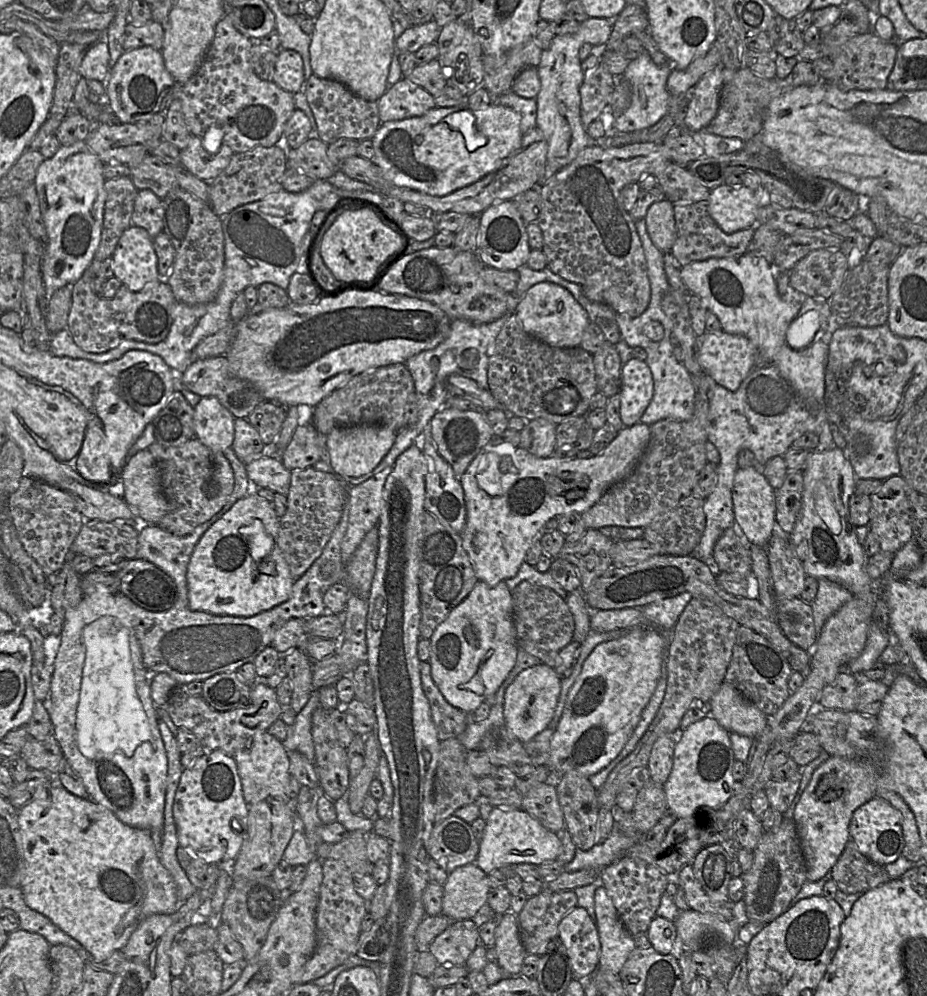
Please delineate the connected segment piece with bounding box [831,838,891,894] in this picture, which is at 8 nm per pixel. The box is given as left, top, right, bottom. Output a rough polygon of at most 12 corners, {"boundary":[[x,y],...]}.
{"boundary":[[851,838],[831,869],[846,894],[891,880],[885,867],[859,852]]}

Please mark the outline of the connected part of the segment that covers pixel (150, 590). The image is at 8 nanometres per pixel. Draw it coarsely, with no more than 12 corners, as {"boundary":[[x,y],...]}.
{"boundary":[[130,559],[119,592],[152,612],[176,599],[173,579],[153,563]]}

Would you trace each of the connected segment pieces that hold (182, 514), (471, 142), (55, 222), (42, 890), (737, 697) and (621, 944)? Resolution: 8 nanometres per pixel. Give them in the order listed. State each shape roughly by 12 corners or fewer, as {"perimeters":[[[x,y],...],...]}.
{"perimeters":[[[195,437],[154,442],[168,511],[158,527],[189,535],[234,489],[222,452]],[[435,107],[382,123],[371,161],[446,196],[521,146],[518,112]],[[61,145],[34,183],[48,236],[48,293],[78,281],[99,248],[105,164]],[[54,784],[18,809],[26,905],[96,960],[177,910],[150,833]],[[728,682],[710,704],[728,732],[753,739],[767,715]],[[604,887],[594,900],[598,969],[618,974],[636,947]]]}

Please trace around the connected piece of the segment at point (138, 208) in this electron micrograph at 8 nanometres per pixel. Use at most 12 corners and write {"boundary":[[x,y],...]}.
{"boundary":[[139,190],[132,225],[151,238],[163,231],[162,200]]}

